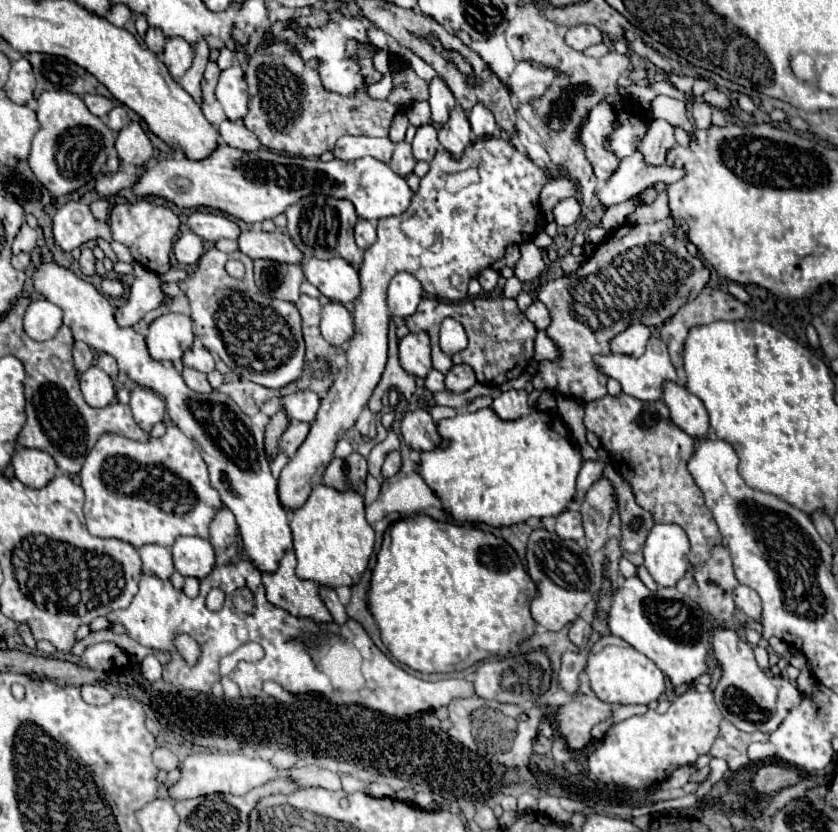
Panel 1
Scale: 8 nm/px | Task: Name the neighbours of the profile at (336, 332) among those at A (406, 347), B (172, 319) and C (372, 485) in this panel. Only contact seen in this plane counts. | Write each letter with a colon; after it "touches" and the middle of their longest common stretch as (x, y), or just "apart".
A: apart
B: apart
C: apart

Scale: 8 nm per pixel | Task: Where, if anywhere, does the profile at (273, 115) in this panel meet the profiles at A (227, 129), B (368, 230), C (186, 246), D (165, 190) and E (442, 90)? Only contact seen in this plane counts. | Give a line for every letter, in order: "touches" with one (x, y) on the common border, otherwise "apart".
A: touches (252, 132)
B: apart
C: apart
D: touches (288, 154)
E: touches (428, 92)

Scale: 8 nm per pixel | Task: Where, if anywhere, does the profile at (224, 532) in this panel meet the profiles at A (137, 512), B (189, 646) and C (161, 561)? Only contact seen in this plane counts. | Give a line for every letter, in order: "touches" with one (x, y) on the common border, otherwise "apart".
A: touches (211, 520)
B: apart
C: apart

